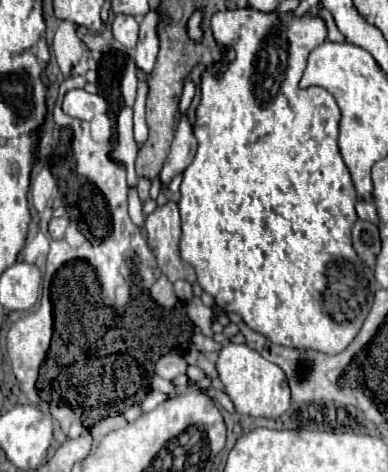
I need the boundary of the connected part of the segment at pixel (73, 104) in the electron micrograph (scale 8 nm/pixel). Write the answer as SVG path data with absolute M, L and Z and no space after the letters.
M72 89L64 97L64 111L76 119L92 121L94 115L106 113L108 103L102 95L92 95L84 89Z

